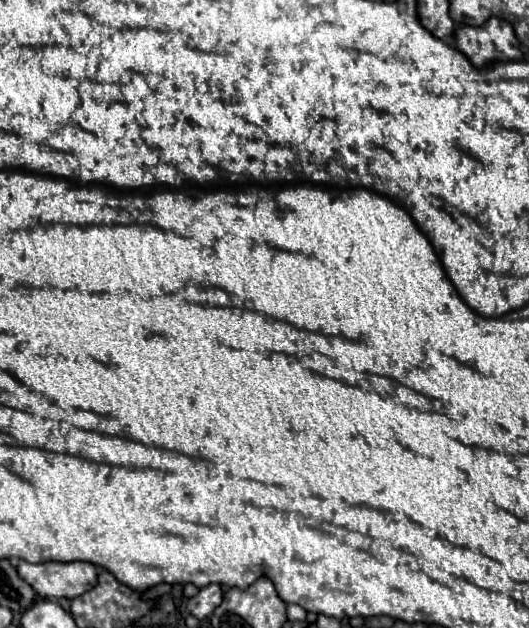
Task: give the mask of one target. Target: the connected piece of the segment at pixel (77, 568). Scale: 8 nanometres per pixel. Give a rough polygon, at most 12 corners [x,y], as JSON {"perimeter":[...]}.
{"perimeter":[[19,561],[41,597],[73,599],[97,585],[85,561]]}

